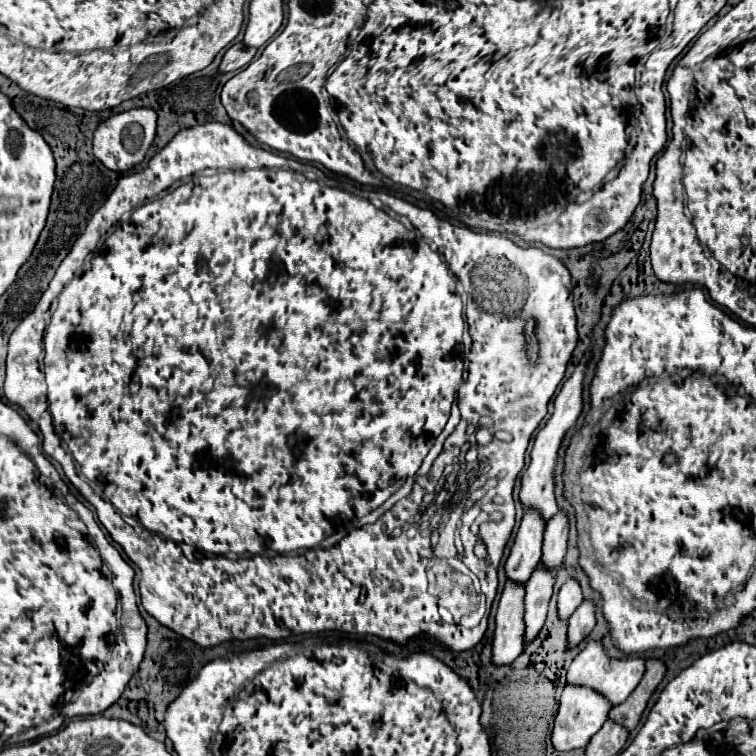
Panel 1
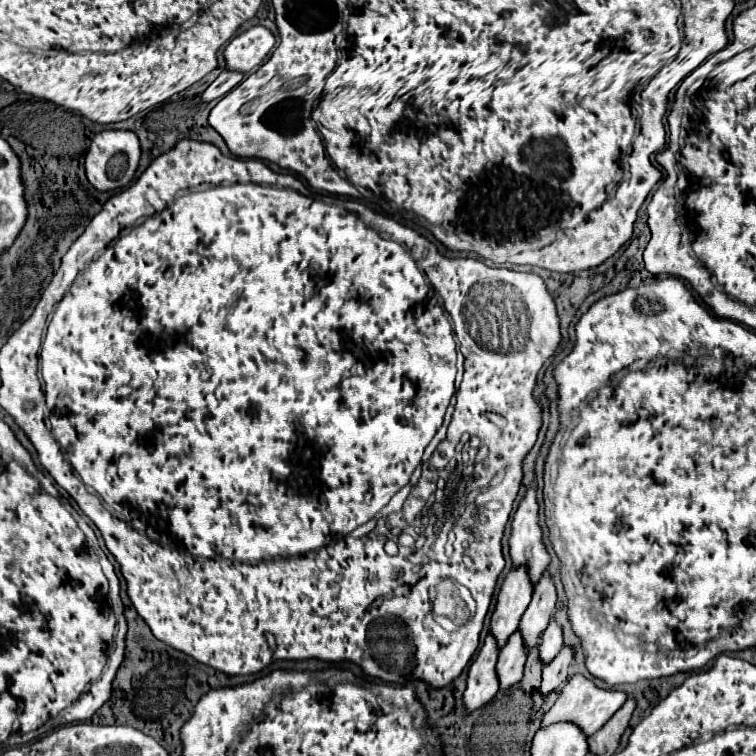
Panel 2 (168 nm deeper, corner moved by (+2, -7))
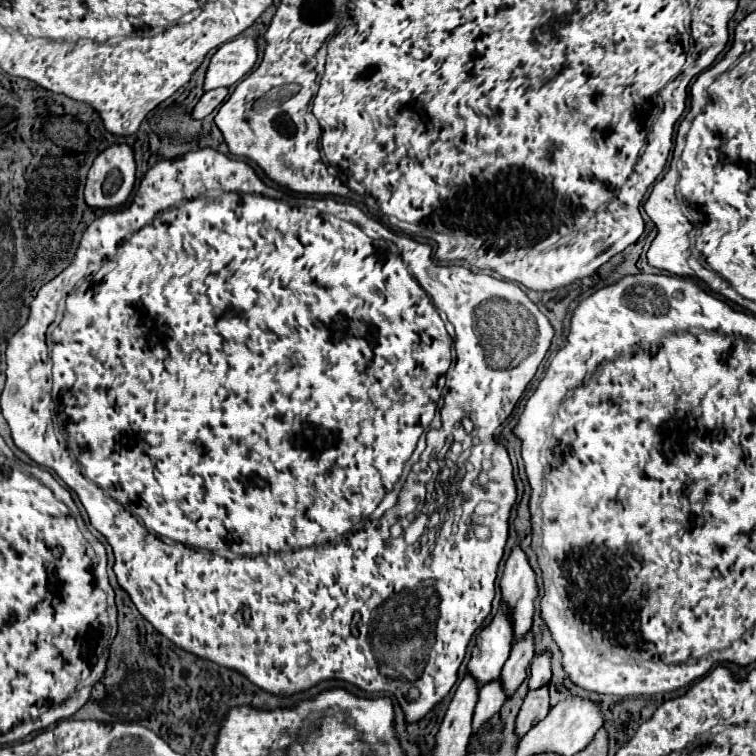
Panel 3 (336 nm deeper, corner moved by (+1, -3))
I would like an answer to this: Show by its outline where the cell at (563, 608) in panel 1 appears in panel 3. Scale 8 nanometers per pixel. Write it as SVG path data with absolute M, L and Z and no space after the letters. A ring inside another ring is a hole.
M549 654L537 656L531 664L531 676L529 676L529 690L537 690L545 686L551 678L551 666L549 666Z

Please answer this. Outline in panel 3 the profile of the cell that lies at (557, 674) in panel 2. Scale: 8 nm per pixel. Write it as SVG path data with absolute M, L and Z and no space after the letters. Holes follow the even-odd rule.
M543 686L539 690L531 690L523 700L523 706L515 720L515 736L523 736L537 722L541 722L549 712L549 688Z

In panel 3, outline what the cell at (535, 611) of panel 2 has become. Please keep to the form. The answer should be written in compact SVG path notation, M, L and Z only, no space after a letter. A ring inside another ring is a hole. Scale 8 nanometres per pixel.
M529 632L525 636L525 642L521 642L521 646L513 646L509 660L505 662L503 670L501 670L501 686L507 698L511 698L515 694L515 690L519 688L519 684L527 678L527 666L533 658L533 634Z

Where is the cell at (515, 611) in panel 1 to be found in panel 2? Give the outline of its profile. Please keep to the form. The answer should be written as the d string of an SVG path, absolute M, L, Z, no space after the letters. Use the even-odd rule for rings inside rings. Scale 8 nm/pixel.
M488 634L482 650L478 652L478 658L474 660L468 672L468 686L464 692L466 710L476 710L498 694L500 690L500 680L496 674L498 656L500 656L500 646L494 634Z

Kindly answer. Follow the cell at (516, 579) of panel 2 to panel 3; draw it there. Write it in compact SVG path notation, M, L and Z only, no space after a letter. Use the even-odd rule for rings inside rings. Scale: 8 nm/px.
M497 614L493 622L477 636L471 660L467 664L467 674L475 678L479 688L497 680L509 652L509 622Z

